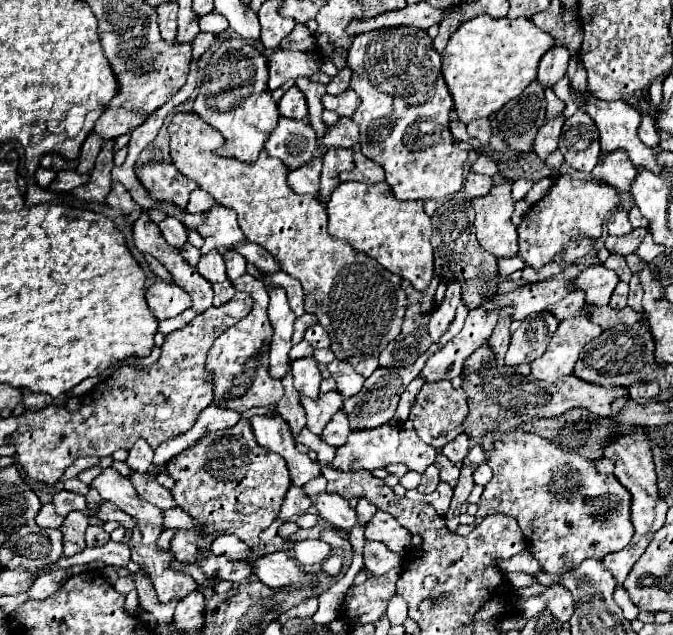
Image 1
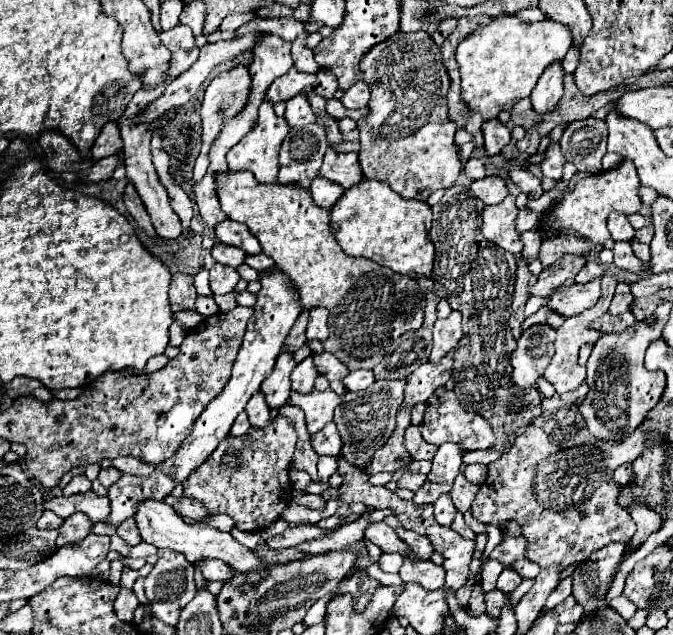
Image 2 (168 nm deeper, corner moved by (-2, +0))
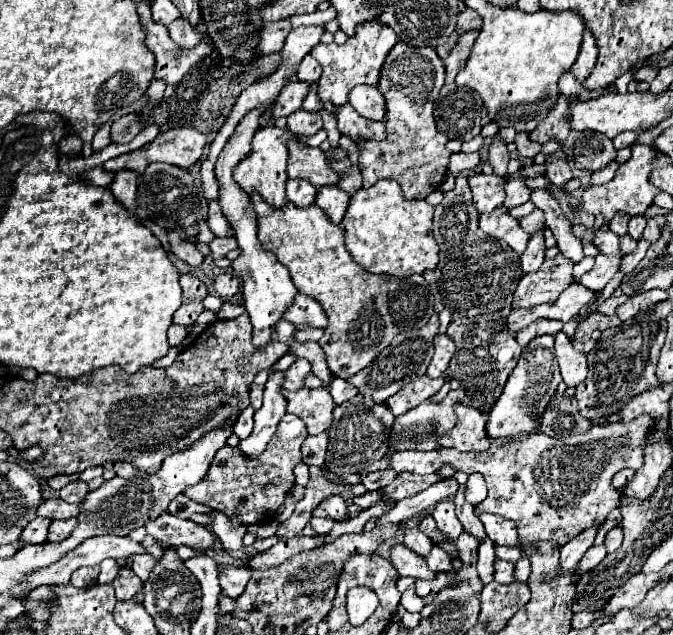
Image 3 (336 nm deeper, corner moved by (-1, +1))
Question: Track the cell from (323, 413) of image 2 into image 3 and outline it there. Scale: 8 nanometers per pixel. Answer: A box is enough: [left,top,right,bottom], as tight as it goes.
[284,387,334,435]

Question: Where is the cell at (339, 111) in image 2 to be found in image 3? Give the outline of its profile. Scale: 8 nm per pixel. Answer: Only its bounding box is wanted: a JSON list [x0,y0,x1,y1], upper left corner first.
[334,105,386,141]

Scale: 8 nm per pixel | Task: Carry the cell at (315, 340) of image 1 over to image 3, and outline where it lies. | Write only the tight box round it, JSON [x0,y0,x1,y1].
[284,293,328,329]

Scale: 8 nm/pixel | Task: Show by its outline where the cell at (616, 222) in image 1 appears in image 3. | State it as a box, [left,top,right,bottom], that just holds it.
[610,213,630,235]

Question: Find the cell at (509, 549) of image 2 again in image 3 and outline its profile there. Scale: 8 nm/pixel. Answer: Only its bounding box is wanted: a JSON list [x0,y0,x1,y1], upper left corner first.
[478,513,518,547]

